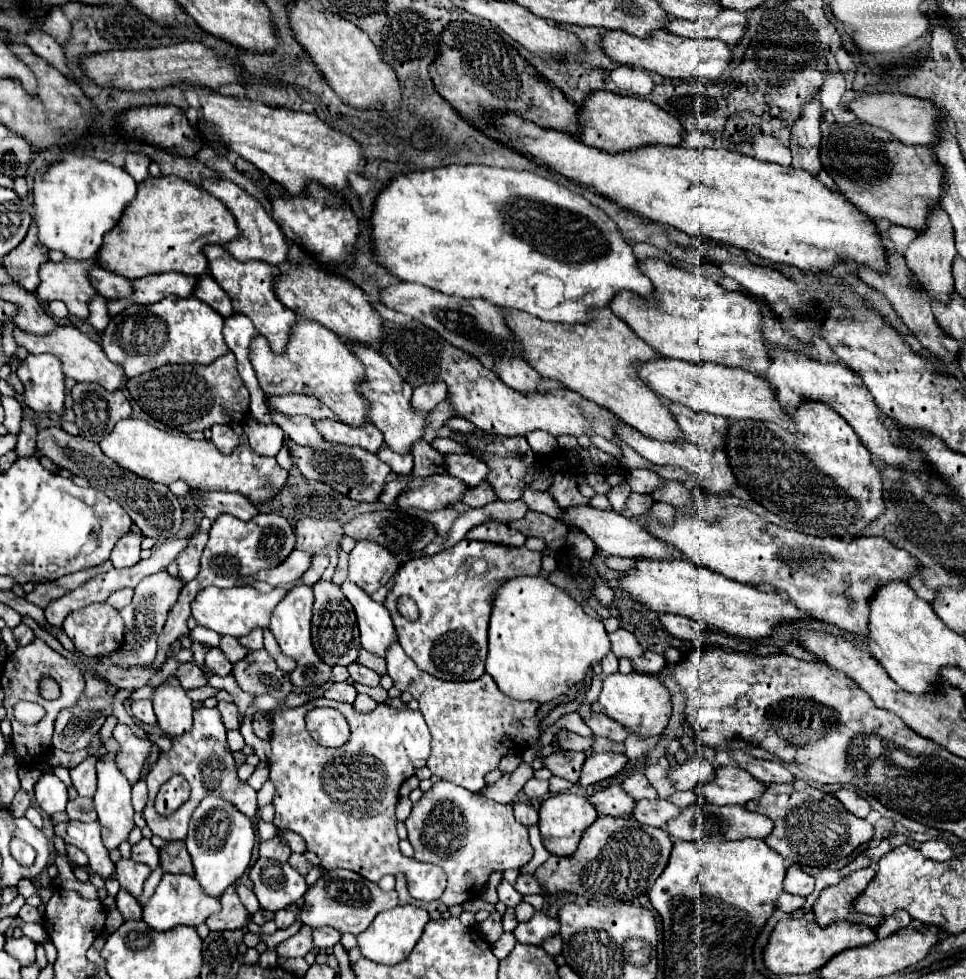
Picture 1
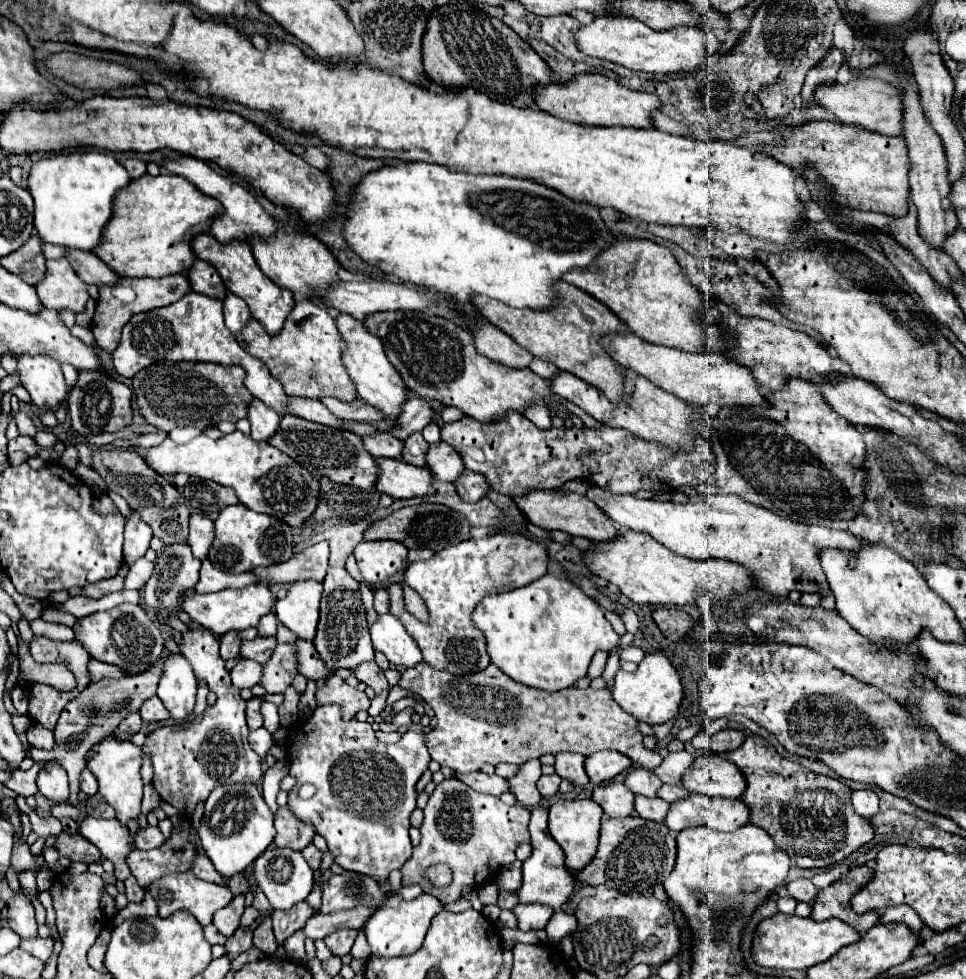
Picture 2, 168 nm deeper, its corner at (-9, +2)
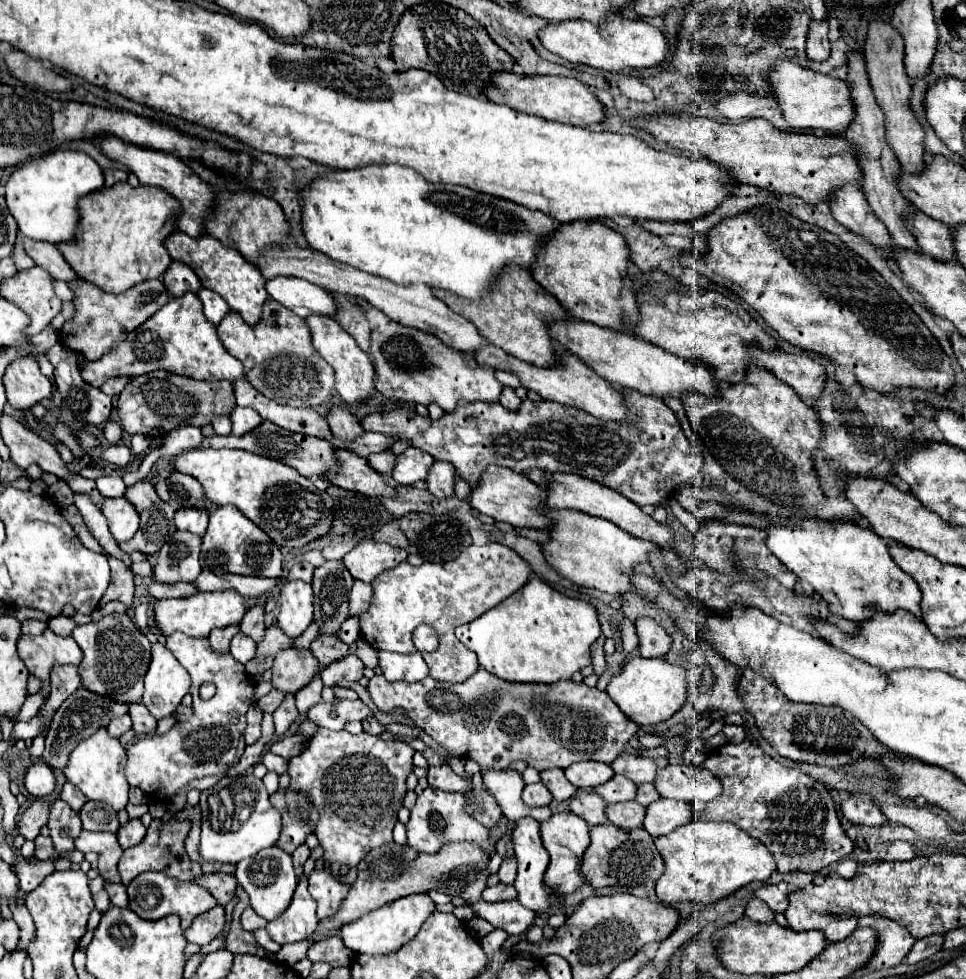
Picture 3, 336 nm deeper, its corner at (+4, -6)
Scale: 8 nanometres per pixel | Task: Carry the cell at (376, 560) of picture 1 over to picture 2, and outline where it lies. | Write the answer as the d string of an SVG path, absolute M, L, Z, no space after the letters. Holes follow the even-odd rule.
M393 540L359 542L353 548L353 556L363 578L369 584L385 582L407 566L407 548L401 542Z

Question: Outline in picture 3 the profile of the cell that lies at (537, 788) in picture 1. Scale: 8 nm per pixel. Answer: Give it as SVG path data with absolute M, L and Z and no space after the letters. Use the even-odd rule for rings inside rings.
M536 782L536 784L526 784L522 792L522 800L528 806L548 806L552 800L552 794L548 792L548 788L542 782Z

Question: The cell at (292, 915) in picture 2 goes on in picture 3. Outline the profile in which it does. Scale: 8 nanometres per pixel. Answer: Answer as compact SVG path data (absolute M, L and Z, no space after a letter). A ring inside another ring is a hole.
M302 878L298 882L298 888L288 910L280 918L268 922L266 930L274 942L290 944L308 938L308 934L316 930L316 922L318 922L316 902L308 894L308 882Z

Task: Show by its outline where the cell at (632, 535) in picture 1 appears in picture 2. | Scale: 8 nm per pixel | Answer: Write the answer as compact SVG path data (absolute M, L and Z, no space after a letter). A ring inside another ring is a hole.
M529 490L529 494L523 494L521 498L513 498L513 502L517 504L517 508L525 514L529 522L545 530L563 530L571 536L583 536L595 542L617 536L617 528L613 526L613 522L605 514L601 514L601 510L597 510L597 506L587 496L581 496L575 492Z

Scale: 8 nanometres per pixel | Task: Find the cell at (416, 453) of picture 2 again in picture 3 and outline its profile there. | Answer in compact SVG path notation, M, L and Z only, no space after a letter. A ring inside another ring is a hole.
M390 450L380 452L380 454L370 454L368 456L368 464L380 474L390 474L392 468L396 466L396 454L390 452Z

